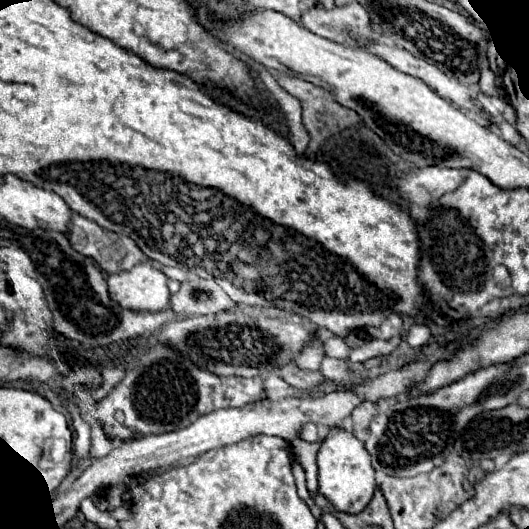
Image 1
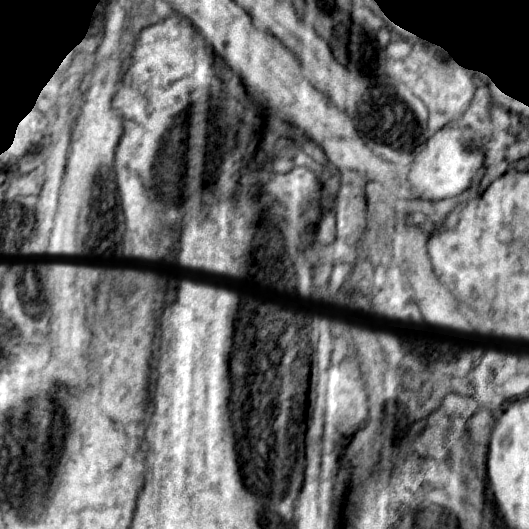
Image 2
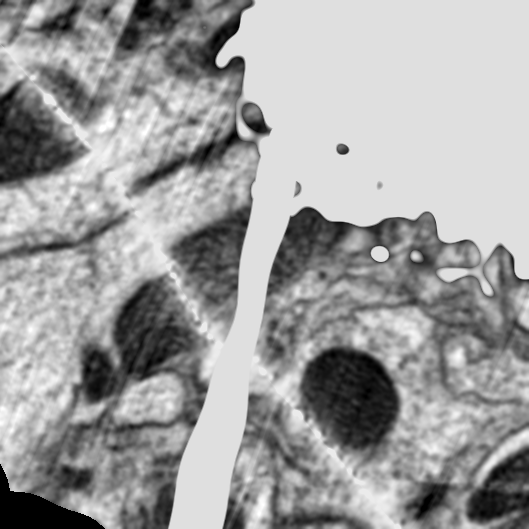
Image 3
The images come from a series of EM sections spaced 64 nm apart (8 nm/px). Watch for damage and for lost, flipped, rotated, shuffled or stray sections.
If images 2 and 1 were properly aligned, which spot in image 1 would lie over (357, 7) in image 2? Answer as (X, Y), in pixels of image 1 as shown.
(518, 451)

